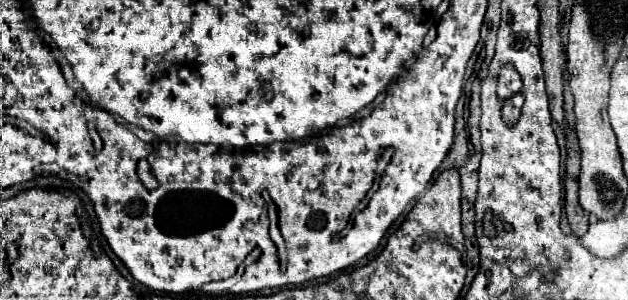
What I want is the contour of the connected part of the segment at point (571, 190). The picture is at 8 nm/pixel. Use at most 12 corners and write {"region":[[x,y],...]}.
{"region":[[565,177],[565,211],[573,235],[587,233],[589,215],[577,203],[577,181]]}

